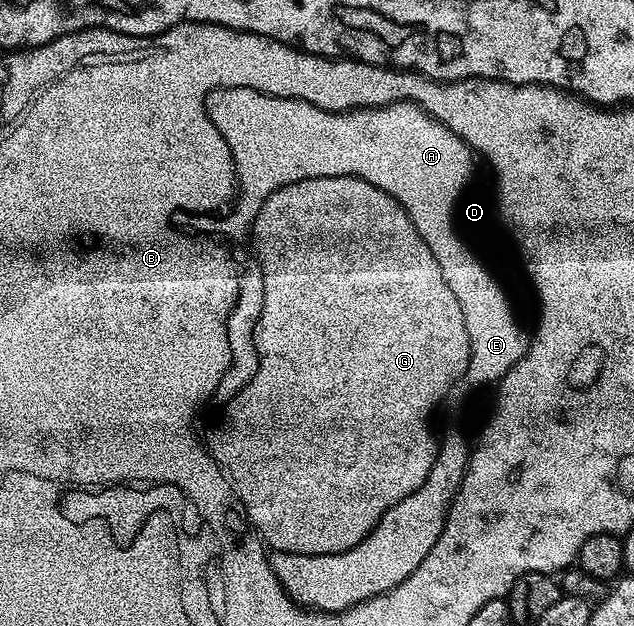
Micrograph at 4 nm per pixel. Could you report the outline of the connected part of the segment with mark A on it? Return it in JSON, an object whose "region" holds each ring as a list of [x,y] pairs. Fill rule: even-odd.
{"region":[[[215,88],[205,101],[207,116],[217,126],[219,139],[225,145],[226,155],[235,169],[239,184],[240,213],[247,214],[258,209],[271,195],[293,182],[322,176],[356,176],[369,182],[383,192],[389,193],[407,211],[421,238],[437,258],[449,290],[461,306],[465,326],[469,324],[518,324],[520,317],[513,304],[503,308],[487,308],[487,300],[479,300],[479,284],[459,284],[455,276],[455,260],[459,260],[459,244],[451,236],[451,200],[455,192],[463,188],[463,180],[469,174],[467,151],[459,144],[459,136],[439,120],[434,120],[424,108],[415,104],[387,104],[384,108],[357,108],[350,112],[321,110],[304,100],[284,96],[270,96],[252,88]]]}

